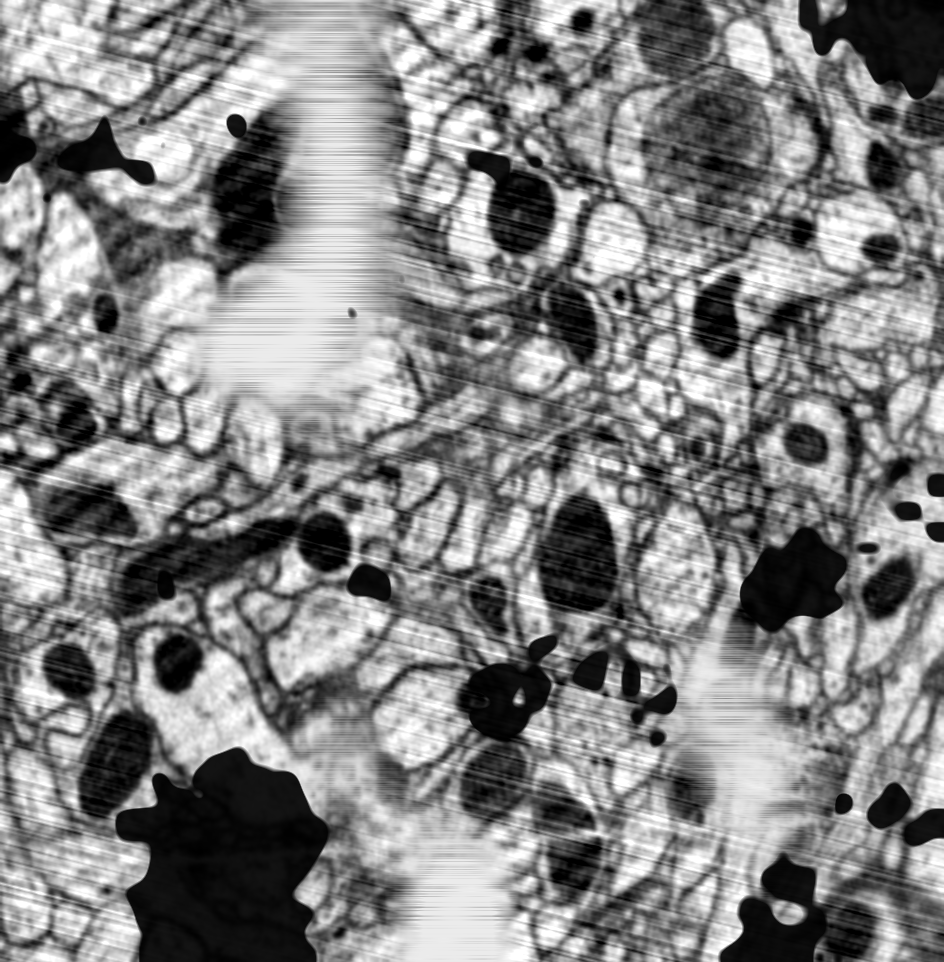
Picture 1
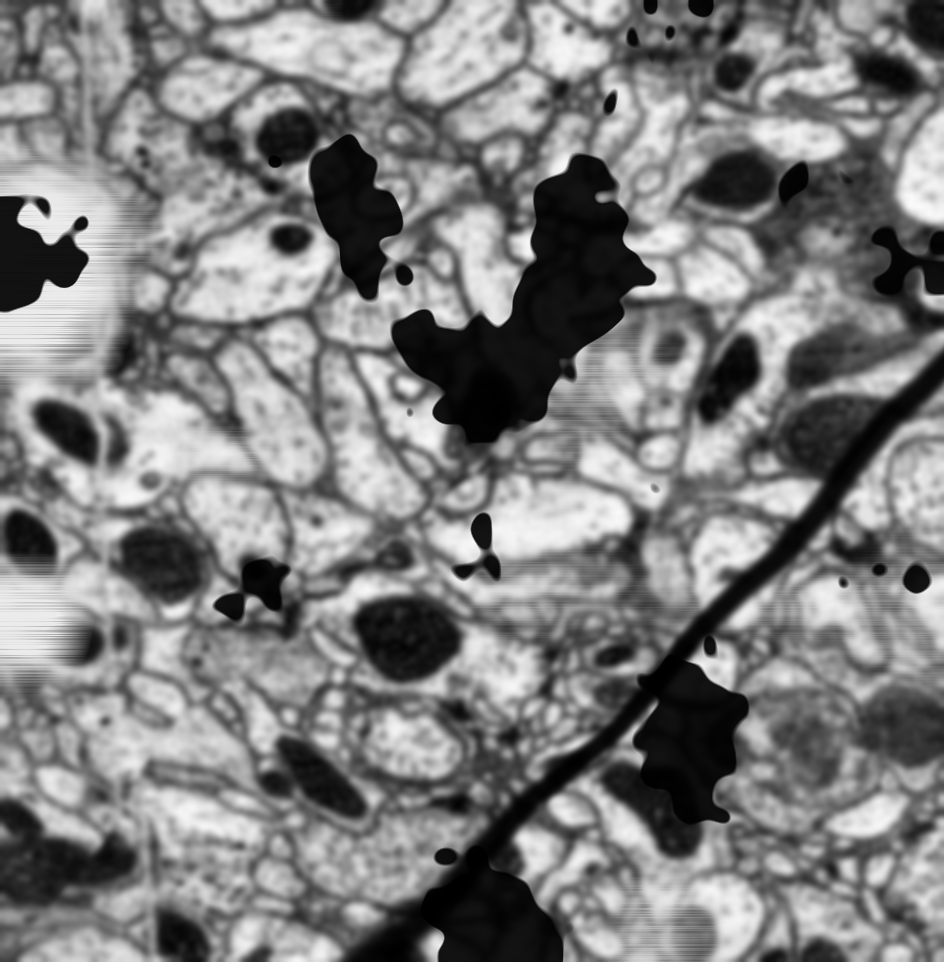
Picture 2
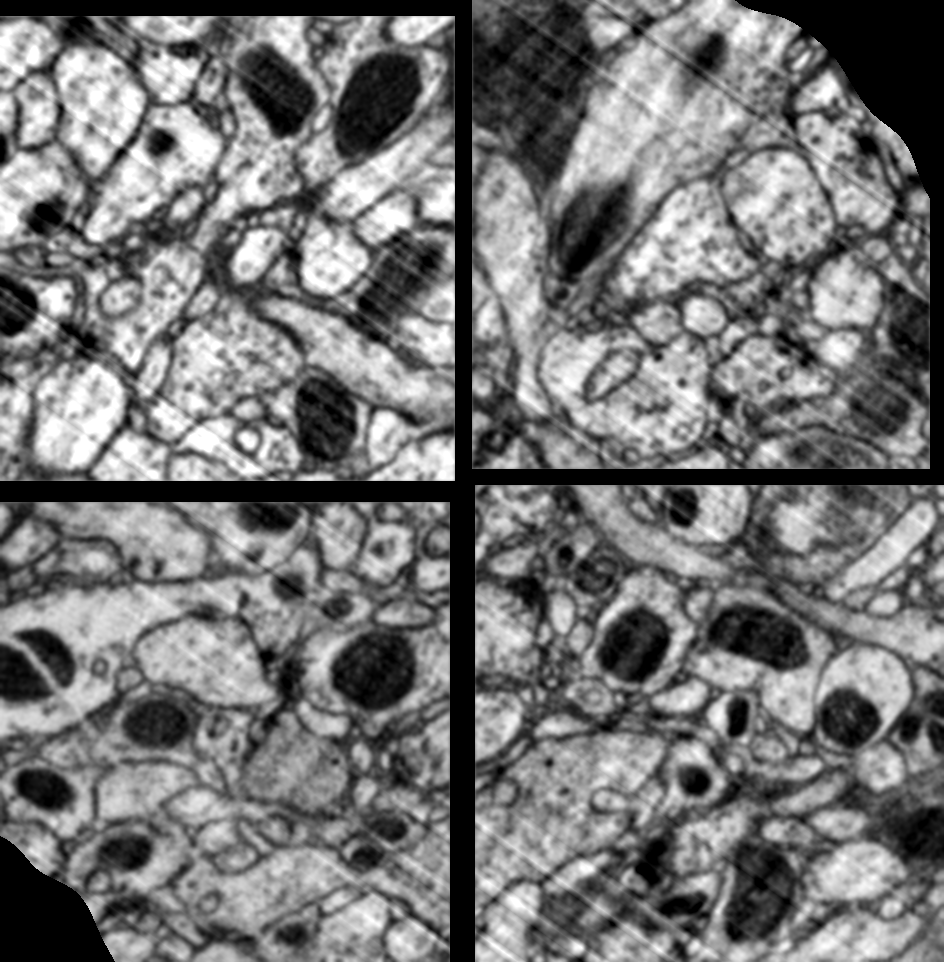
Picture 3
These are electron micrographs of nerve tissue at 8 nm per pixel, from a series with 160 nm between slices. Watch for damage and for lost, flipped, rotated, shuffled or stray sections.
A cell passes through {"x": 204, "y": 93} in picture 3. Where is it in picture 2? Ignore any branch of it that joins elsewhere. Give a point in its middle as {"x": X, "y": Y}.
{"x": 623, "y": 122}

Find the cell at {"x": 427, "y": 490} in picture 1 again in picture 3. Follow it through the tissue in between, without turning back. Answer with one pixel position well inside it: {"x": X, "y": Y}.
{"x": 341, "y": 529}

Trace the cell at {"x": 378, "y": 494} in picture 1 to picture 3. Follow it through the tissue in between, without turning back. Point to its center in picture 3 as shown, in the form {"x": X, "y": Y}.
{"x": 215, "y": 438}

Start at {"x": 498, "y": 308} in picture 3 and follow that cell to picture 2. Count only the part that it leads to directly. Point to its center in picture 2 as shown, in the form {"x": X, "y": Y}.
{"x": 662, "y": 452}

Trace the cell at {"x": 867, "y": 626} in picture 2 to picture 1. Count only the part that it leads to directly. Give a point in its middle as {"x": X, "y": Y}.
{"x": 526, "y": 103}

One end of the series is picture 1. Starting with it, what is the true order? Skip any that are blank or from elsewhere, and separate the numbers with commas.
1, 2, 3

